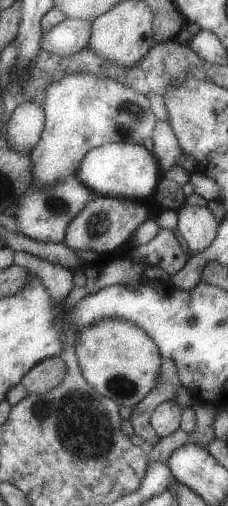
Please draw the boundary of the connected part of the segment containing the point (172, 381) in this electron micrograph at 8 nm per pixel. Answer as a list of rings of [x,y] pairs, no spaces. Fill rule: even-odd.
[[[162,357],[162,359],[163,365],[159,371],[159,385],[132,409],[132,413],[135,413],[135,409],[137,409],[137,411],[151,414],[161,403],[176,398],[177,389],[181,387],[179,373],[177,373],[173,359],[166,357]]]

